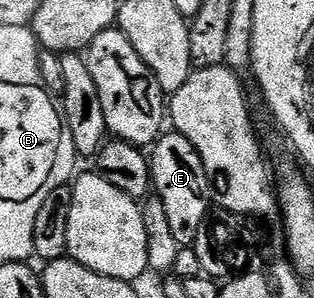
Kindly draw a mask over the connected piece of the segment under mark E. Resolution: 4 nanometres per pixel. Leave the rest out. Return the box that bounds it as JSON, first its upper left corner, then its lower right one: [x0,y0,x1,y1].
[149,132,212,247]

